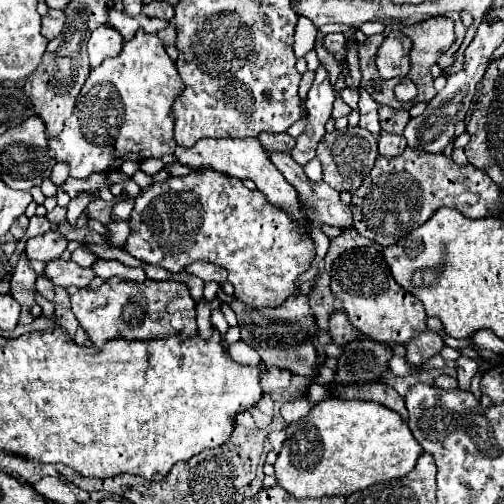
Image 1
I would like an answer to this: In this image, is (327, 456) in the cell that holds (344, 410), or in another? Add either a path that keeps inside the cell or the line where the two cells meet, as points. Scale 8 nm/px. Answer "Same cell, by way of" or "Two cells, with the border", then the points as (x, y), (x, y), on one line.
Same cell, by way of (344, 425)

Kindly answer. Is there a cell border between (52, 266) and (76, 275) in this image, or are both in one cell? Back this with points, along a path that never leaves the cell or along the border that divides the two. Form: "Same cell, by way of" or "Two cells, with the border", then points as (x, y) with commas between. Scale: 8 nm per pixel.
Same cell, by way of (65, 271)

